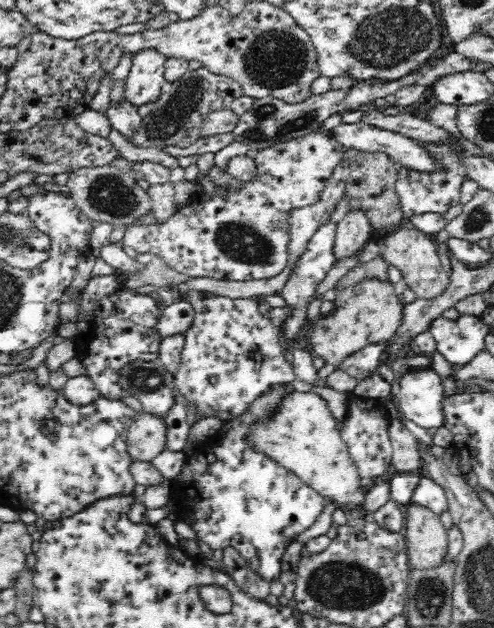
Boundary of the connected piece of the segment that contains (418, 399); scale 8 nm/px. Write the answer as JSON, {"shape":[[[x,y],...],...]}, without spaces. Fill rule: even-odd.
{"shape":[[[431,367],[405,369],[400,377],[398,397],[404,415],[419,427],[431,429],[445,425],[443,384]]]}

